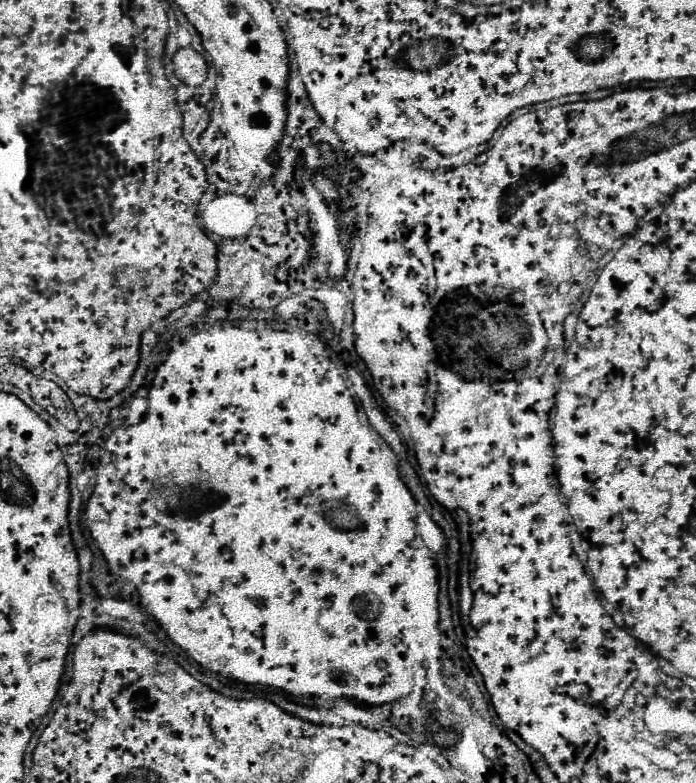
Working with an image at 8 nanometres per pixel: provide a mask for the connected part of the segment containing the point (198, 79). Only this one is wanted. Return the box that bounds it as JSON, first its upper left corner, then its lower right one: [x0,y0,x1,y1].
[173,47,205,85]

